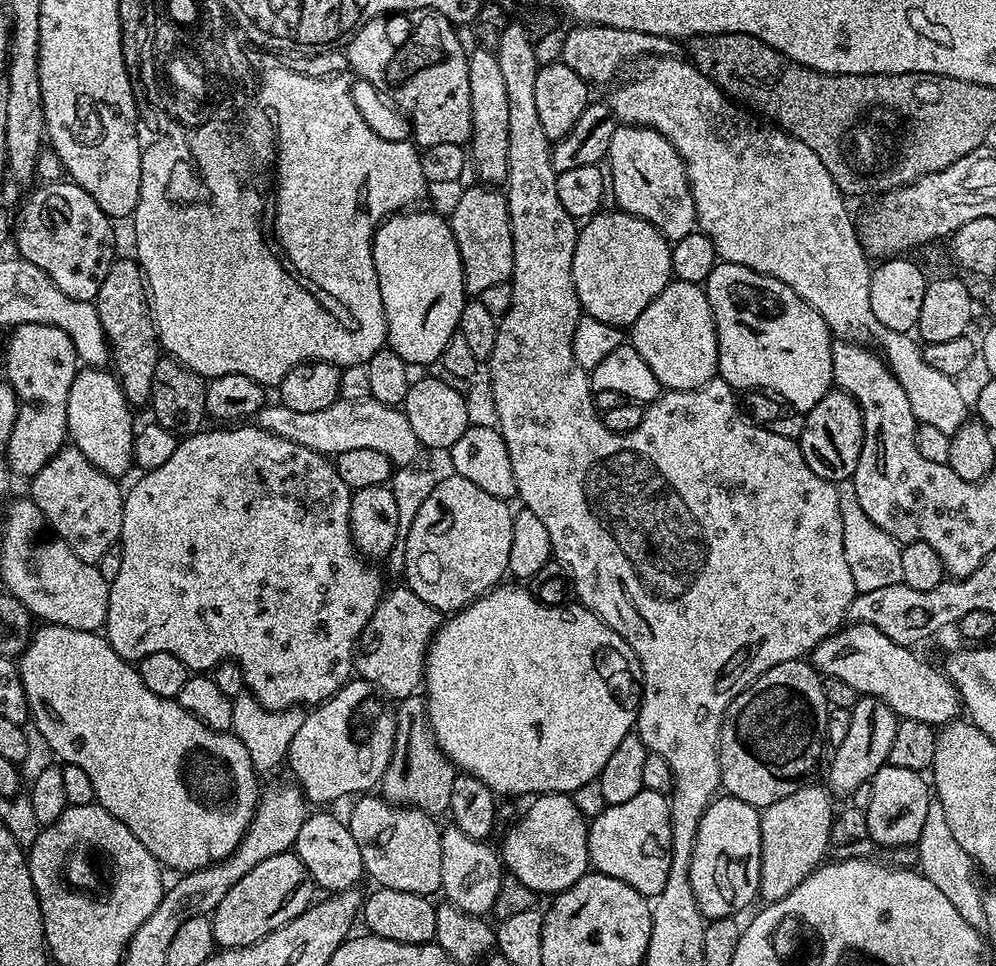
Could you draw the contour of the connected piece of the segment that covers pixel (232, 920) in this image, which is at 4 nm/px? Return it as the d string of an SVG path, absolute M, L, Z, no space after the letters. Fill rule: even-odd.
M295 851L274 854L274 858L266 858L266 862L258 862L250 874L226 890L226 898L222 898L215 912L211 913L217 945L221 949L241 948L266 938L266 934L302 915L313 903L312 895L317 892L316 883Z

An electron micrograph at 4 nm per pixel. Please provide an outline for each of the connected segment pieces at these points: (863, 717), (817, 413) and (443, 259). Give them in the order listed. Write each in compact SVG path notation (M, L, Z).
M860 696L856 705L850 709L850 731L841 744L835 745L832 756L832 765L828 768L827 787L837 797L851 797L858 786L869 783L873 774L888 763L890 745L894 742L894 730L898 723L895 712L886 706L884 701L875 696Z
M830 390L806 413L804 429L799 438L802 458L806 458L806 466L814 470L814 474L823 480L839 482L851 480L856 472L858 458L862 454L864 427L862 426L862 410L850 394L839 390Z
M401 210L389 216L376 229L376 236L372 239L372 257L388 323L387 347L392 348L394 354L398 354L398 358L405 360L409 366L435 365L442 350L446 350L446 342L457 335L460 326L460 315L466 303L464 271L451 223L436 212L412 211Z

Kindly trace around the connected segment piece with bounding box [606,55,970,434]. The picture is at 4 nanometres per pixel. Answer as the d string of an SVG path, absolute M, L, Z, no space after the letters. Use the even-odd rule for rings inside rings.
M675 55L657 56L649 59L647 61L648 69L645 72L638 73L633 80L628 80L625 84L617 83L615 85L615 88L617 87L616 93L612 97L607 97L606 102L612 107L612 112L615 114L617 121L658 130L658 134L662 134L678 150L678 154L686 166L688 185L694 198L696 222L699 231L712 239L717 257L726 264L737 264L738 266L746 266L755 272L764 272L767 276L778 278L778 282L790 286L790 290L794 290L794 294L798 294L798 298L802 298L811 308L818 310L818 314L826 322L826 326L833 337L844 342L867 342L869 345L875 346L880 355L884 357L888 368L894 374L894 378L898 378L898 382L906 390L906 398L910 398L910 406L920 424L929 424L949 434L960 429L969 419L970 404L969 401L968 404L964 401L964 396L960 393L959 386L956 385L959 383L953 377L942 374L942 370L934 370L934 366L930 366L930 362L926 362L921 345L915 339L912 341L913 337L909 333L890 330L886 326L882 326L882 322L878 322L878 318L874 318L874 310L870 310L870 278L872 277L873 265L870 263L868 254L860 245L857 225L855 223L852 225L852 220L848 217L848 208L844 205L843 194L840 193L843 192L841 185L837 184L835 178L828 173L826 166L822 166L822 158L818 158L818 154L814 154L814 150L810 150L810 146L806 146L806 142L802 142L788 132L782 131L781 128L749 114L741 105L729 100L717 84L710 82L710 78L702 75L687 59L676 59Z

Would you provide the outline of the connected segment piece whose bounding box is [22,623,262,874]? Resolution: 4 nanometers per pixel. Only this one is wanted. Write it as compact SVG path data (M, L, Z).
M45 623L33 631L28 647L22 653L22 675L24 677L24 689L28 699L28 710L31 723L36 723L36 732L48 743L48 748L57 756L57 761L64 764L82 766L94 785L95 803L101 804L165 869L173 868L176 874L185 872L197 872L199 868L208 868L212 864L218 864L226 859L240 844L240 840L248 833L252 826L252 817L256 815L258 797L262 791L261 785L256 785L258 773L256 767L250 762L250 754L246 754L246 746L231 731L216 732L210 726L204 724L188 713L176 700L163 700L158 694L150 694L146 690L146 682L142 682L139 671L129 661L122 659L119 654L108 645L107 635L99 631L83 632L73 628L64 628L60 624Z

